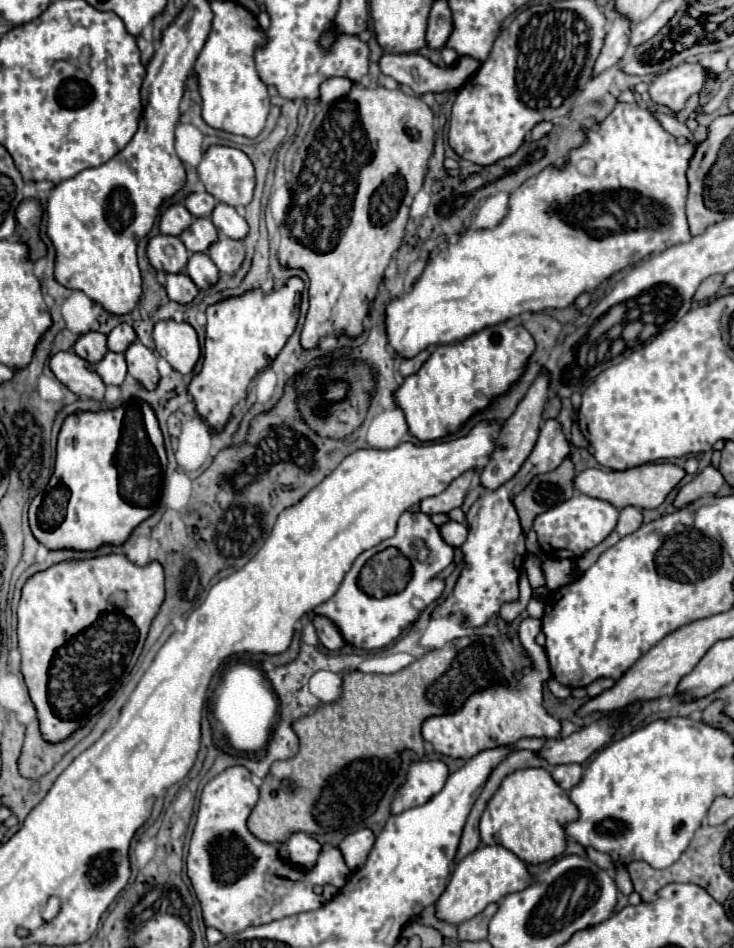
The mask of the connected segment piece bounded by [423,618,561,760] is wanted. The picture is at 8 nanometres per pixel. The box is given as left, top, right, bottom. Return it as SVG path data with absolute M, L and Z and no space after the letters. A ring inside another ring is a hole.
M525 618L519 626L519 642L529 654L533 668L525 670L519 680L519 692L501 692L503 686L493 686L489 690L473 694L459 712L449 716L431 716L423 722L423 740L433 746L435 752L449 756L453 760L469 760L483 750L511 746L521 738L557 738L561 732L561 722L549 716L543 708L543 682L551 676L545 650L535 642L535 636L541 632L541 622L537 618Z

